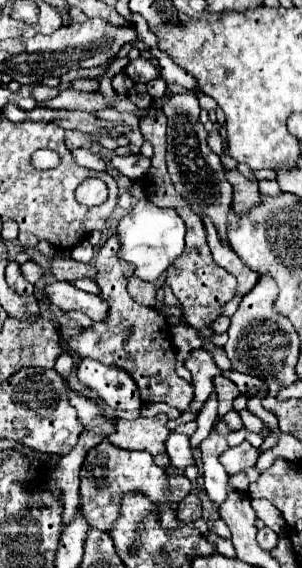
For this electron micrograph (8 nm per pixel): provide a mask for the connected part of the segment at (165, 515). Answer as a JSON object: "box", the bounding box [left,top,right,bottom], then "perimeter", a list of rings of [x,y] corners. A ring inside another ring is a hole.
{"box":[79,440,179,532],"perimeter":[[[103,440],[93,450],[87,452],[79,476],[81,476],[81,516],[87,520],[89,528],[111,532],[121,512],[121,500],[129,492],[143,494],[155,504],[155,514],[159,518],[157,522],[161,528],[173,530],[175,526],[179,526],[171,502],[171,486],[167,482],[167,474],[165,470],[153,464],[153,458],[147,452],[129,452],[113,448],[113,444]]]}

